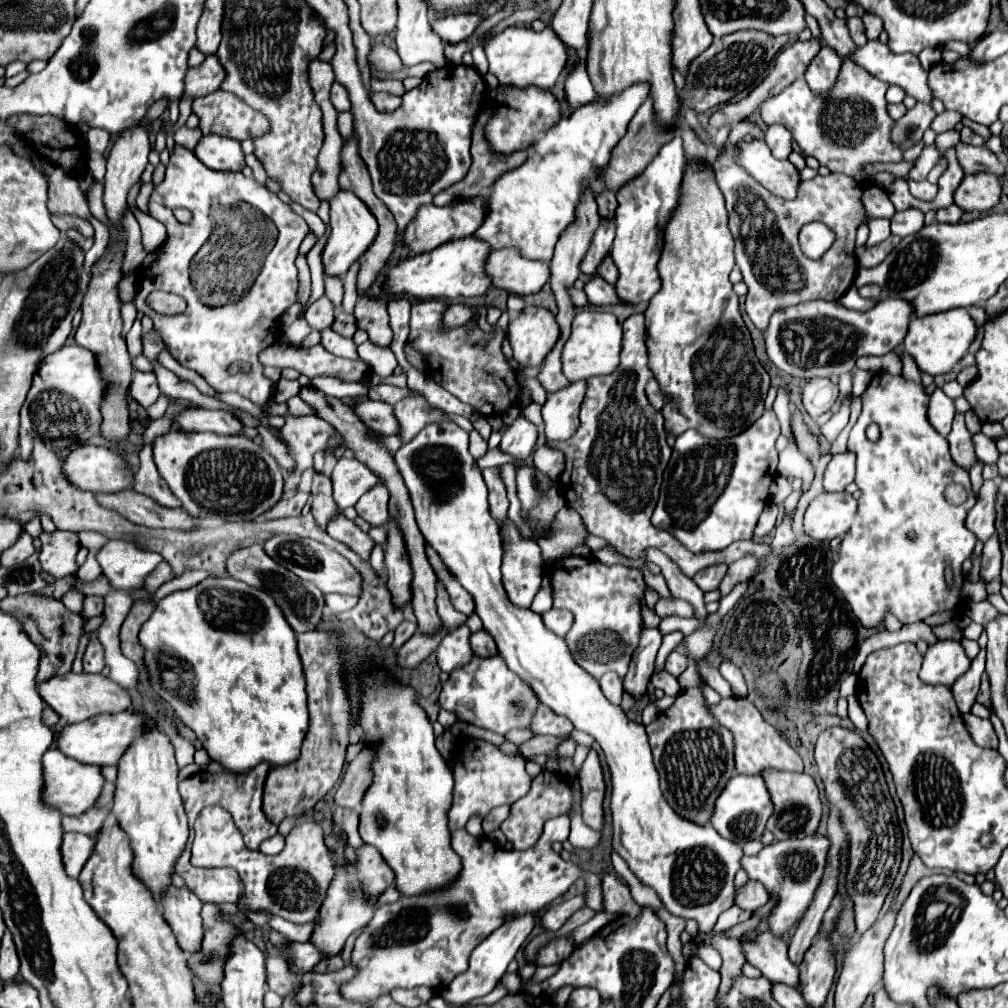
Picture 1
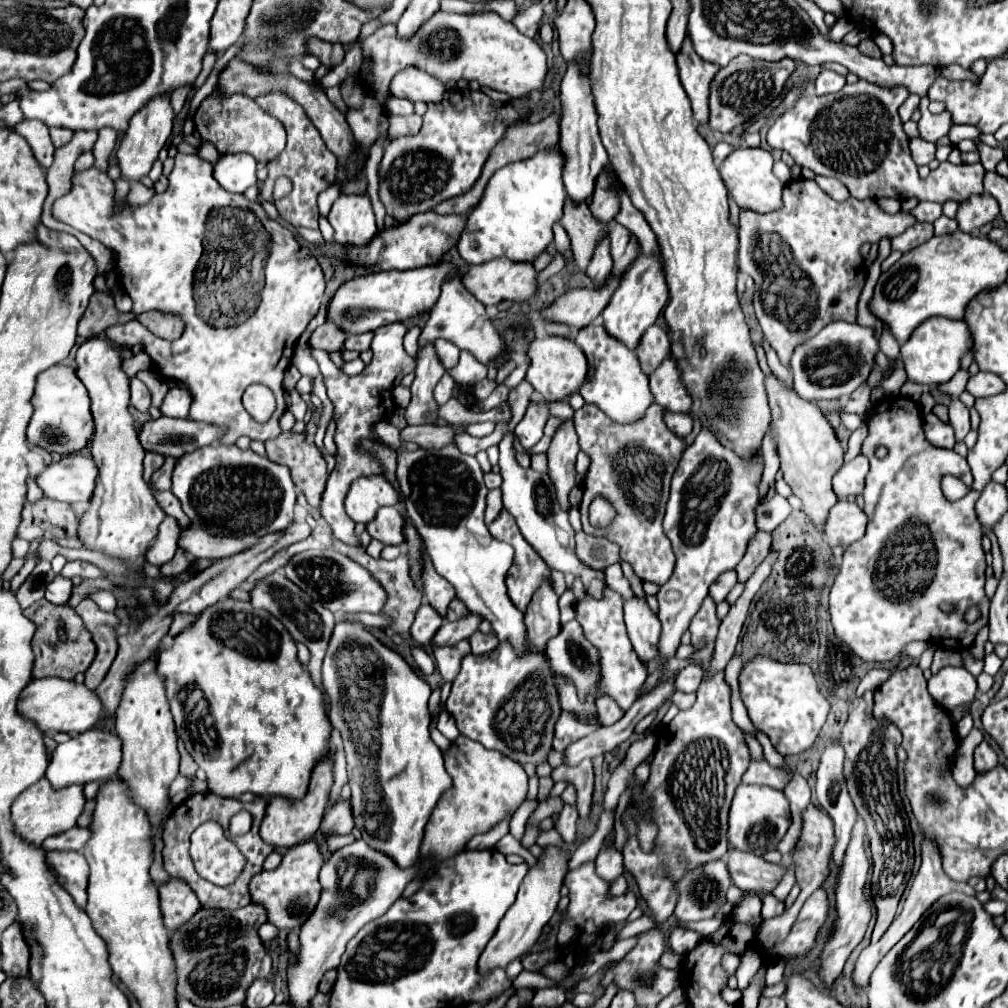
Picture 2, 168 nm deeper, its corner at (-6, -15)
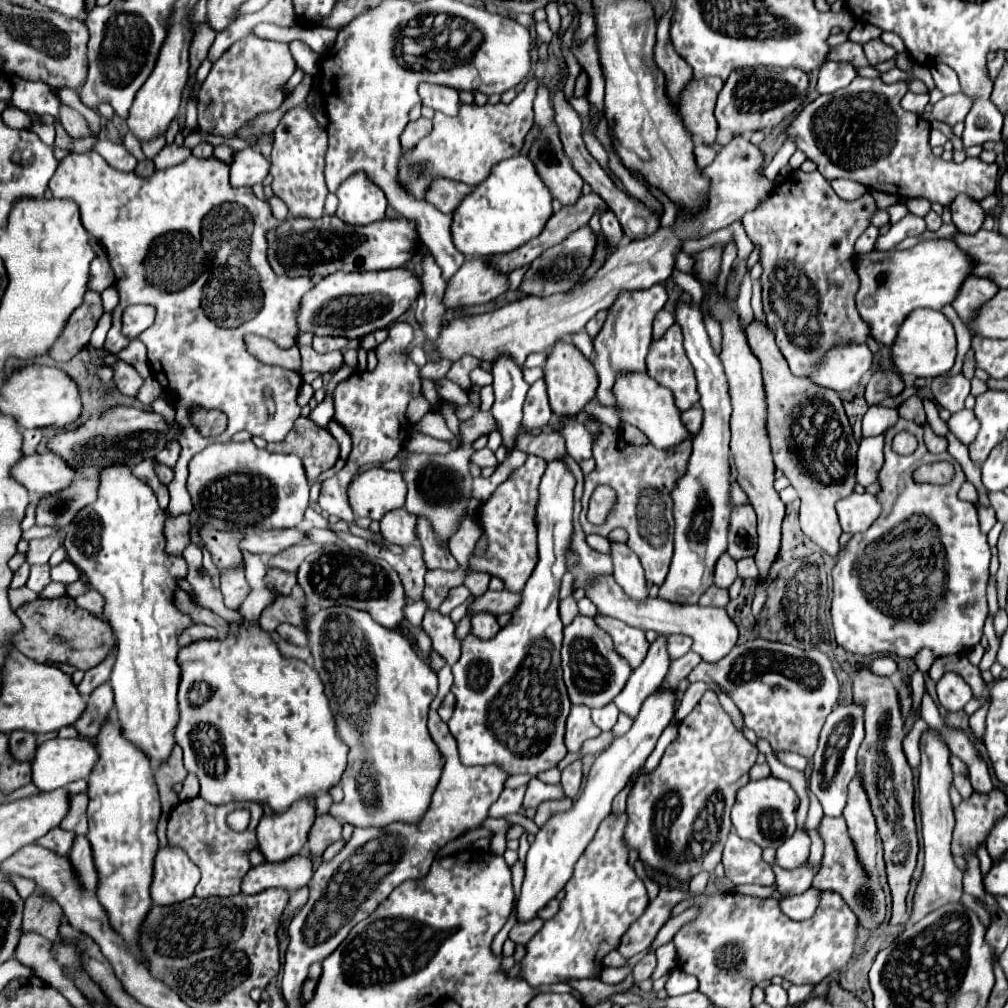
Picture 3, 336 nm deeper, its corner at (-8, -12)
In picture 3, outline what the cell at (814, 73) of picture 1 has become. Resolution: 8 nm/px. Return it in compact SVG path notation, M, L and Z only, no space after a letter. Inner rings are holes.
M840 61L840 63L824 63L820 67L820 75L818 75L818 91L820 93L834 93L838 89L848 87L854 77L856 77L856 67L848 61Z

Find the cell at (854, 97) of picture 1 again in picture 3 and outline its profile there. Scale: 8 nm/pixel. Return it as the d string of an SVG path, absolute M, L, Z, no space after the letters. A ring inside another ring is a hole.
M856 77L848 87L832 95L820 95L806 105L788 127L788 135L796 141L798 149L818 165L818 171L828 181L852 179L868 189L892 193L900 199L924 197L944 207L960 193L976 201L994 193L998 187L996 163L988 165L978 157L966 157L964 163L936 157L930 147L930 123L900 105L906 91L906 83L888 85L882 79Z

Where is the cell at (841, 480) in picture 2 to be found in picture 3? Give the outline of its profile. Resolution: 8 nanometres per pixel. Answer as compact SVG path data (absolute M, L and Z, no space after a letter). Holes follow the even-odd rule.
M884 435L862 439L858 449L858 459L856 459L856 479L860 485L868 487L870 483L876 481L884 465L882 447L884 447Z

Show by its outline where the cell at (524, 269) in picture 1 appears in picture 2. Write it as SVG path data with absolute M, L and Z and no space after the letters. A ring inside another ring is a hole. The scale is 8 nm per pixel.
M496 258L486 264L480 264L480 266L468 266L462 276L462 282L484 306L490 306L490 304L498 304L504 300L526 302L528 298L532 298L538 292L536 276L538 276L538 272L534 270L532 264L524 264L524 262L514 264L506 258Z

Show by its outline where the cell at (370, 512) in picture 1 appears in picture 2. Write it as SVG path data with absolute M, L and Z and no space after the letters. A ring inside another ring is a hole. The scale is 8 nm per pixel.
M396 506L380 508L372 522L366 524L366 532L380 540L382 544L402 544L404 540L404 518L400 516L400 510Z

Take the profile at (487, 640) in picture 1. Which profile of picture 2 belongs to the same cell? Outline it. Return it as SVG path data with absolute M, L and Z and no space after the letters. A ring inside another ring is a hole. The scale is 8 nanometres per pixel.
M476 630L474 636L470 636L470 644L472 644L472 652L476 656L480 656L480 654L486 654L486 652L492 652L500 642L498 642L498 638L492 632L490 634L480 634Z

